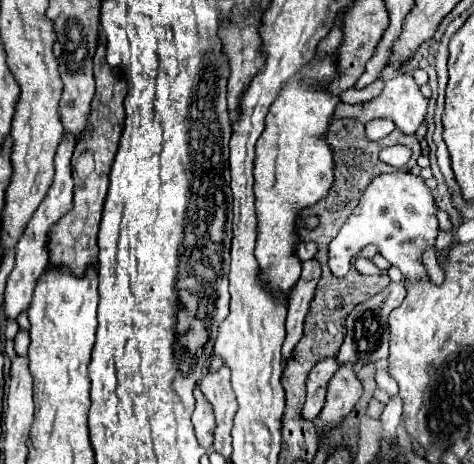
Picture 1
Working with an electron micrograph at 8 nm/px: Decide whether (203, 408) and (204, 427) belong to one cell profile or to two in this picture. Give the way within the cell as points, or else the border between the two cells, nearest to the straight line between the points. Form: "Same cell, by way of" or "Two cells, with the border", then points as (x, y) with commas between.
Same cell, by way of (207, 417)

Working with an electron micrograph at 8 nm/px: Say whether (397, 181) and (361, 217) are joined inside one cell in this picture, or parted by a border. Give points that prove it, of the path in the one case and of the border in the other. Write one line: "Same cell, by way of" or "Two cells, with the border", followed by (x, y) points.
Same cell, by way of (378, 200)

